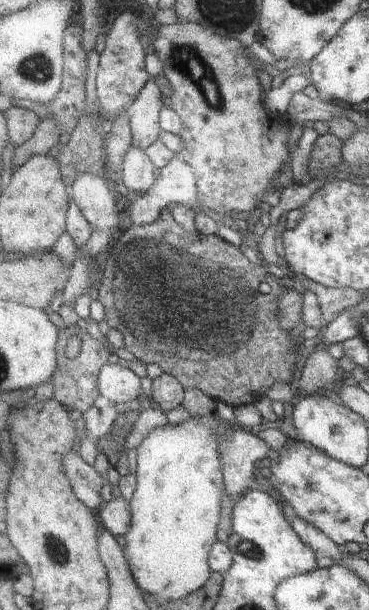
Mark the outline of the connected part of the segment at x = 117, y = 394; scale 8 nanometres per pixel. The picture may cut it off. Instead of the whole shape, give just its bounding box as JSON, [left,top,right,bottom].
[99,362,145,402]

